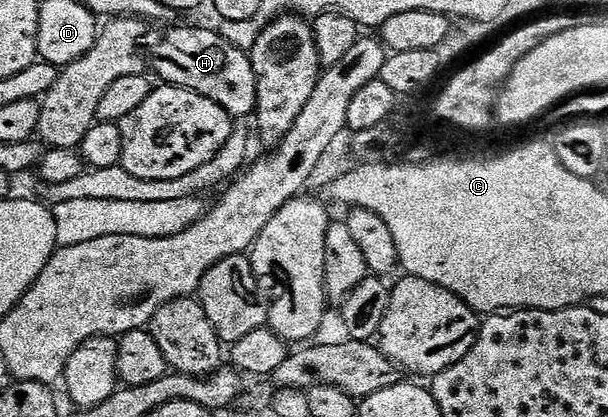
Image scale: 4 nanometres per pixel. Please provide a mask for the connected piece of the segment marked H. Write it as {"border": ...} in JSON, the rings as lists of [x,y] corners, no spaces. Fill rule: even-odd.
{"border":[[[176,25],[155,47],[149,50],[149,66],[155,69],[154,77],[160,83],[169,86],[180,86],[186,90],[197,92],[213,104],[223,108],[232,119],[239,120],[245,116],[250,117],[256,106],[256,76],[252,71],[252,62],[250,55],[236,46],[229,44],[223,38],[218,29],[215,30],[198,30],[195,26]]]}

